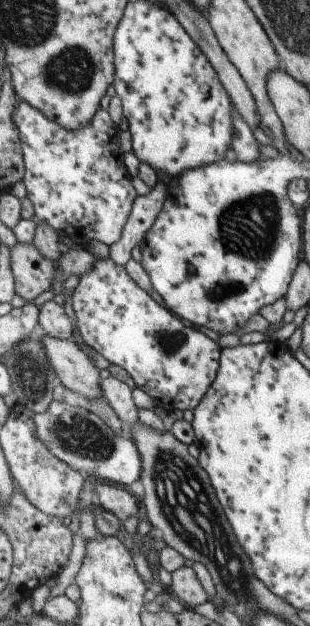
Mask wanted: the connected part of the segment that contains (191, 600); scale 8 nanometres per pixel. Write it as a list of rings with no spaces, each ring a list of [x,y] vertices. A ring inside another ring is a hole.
[[[181,566],[170,574],[171,591],[173,591],[174,597],[179,599],[185,606],[193,608],[195,605],[209,600],[195,572],[191,568]]]

